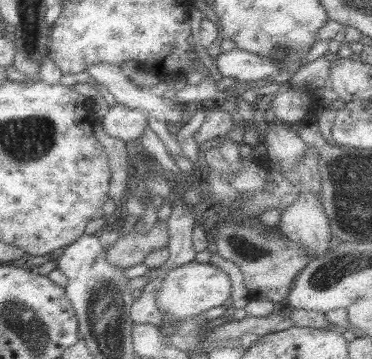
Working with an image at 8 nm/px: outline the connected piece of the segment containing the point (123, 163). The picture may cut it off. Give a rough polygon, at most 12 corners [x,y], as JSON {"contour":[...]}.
{"contour":[[93,122],[92,132],[107,155],[107,196],[123,214],[131,169],[125,142],[109,137]]}

